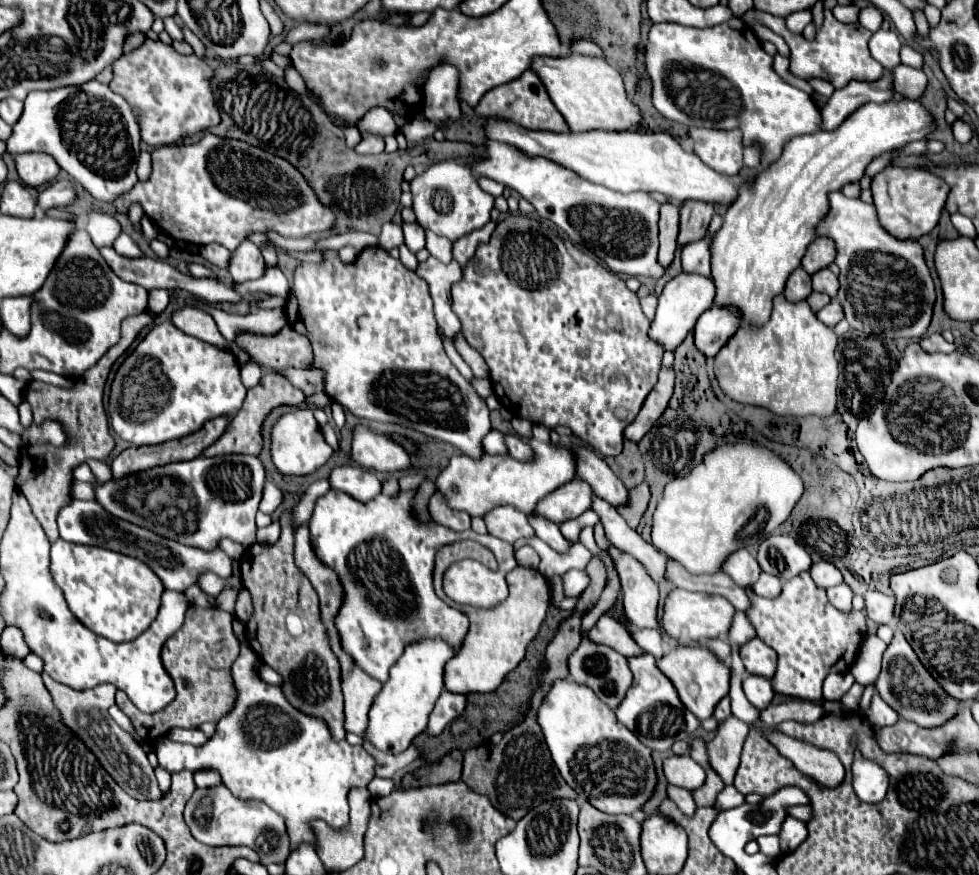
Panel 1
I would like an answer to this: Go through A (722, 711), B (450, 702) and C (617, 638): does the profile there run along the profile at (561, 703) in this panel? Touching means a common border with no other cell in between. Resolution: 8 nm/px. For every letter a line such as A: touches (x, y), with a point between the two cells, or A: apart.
A: apart
B: apart
C: apart

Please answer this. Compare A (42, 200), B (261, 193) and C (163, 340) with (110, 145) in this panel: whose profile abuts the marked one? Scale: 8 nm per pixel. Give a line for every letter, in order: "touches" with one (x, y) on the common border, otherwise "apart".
A: touches (71, 179)
B: touches (126, 193)
C: apart

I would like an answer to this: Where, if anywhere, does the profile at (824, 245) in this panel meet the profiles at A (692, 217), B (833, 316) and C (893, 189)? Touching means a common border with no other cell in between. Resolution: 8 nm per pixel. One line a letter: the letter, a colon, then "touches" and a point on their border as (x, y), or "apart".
A: apart
B: apart
C: apart

